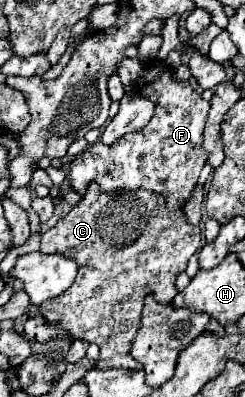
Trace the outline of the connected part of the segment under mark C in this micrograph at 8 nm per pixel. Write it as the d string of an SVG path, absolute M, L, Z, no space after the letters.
M88 187L86 195L72 207L72 211L60 219L50 231L46 231L42 235L42 245L40 245L40 251L42 253L62 253L74 261L78 261L78 275L76 275L76 281L72 283L70 289L66 289L60 297L56 299L48 299L40 305L40 313L48 319L48 321L54 321L56 325L60 325L62 329L66 329L68 333L72 333L74 339L82 339L86 343L96 343L100 347L100 357L98 357L98 363L96 367L124 367L124 369L142 369L142 365L130 355L130 345L132 345L132 337L136 335L136 329L140 327L140 311L142 311L142 301L148 293L153 293L155 299L162 304L169 304L174 297L176 297L176 277L181 272L185 271L188 263L188 259L198 251L200 247L200 227L198 225L190 225L186 215L184 215L184 209L176 209L176 211L168 211L166 209L166 199L160 197L160 195L154 195L146 189L138 189L138 191L128 191L128 189L122 189L122 191L116 191L116 193L106 193L102 191L100 187Z

